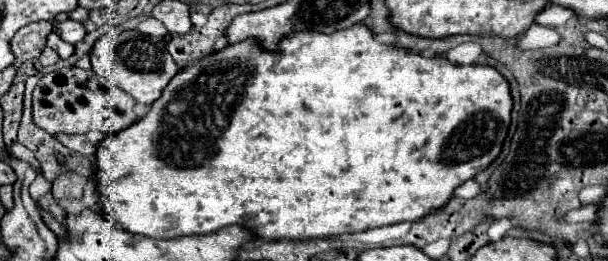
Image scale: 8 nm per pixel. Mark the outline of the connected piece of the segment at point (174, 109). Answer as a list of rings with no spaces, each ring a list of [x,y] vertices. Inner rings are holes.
[[[355,24],[351,28],[345,28],[341,32],[333,32],[333,34],[319,34],[319,32],[311,32],[311,30],[303,30],[303,32],[293,32],[285,38],[281,38],[279,48],[277,50],[267,50],[259,44],[259,40],[245,40],[245,42],[237,42],[231,44],[223,50],[219,50],[217,54],[205,56],[199,62],[179,70],[179,74],[169,82],[169,86],[165,88],[161,100],[157,100],[149,114],[145,118],[141,118],[137,124],[107,136],[101,146],[97,148],[97,182],[99,182],[99,192],[101,192],[101,204],[105,208],[105,212],[111,216],[111,220],[119,226],[125,228],[127,232],[133,234],[143,234],[143,236],[151,236],[151,238],[181,238],[181,236],[191,236],[191,234],[209,234],[209,232],[217,232],[223,226],[231,226],[231,224],[245,224],[249,230],[253,230],[259,238],[267,240],[267,238],[275,238],[275,240],[309,240],[309,238],[327,238],[327,236],[341,236],[341,234],[353,234],[353,232],[361,232],[361,230],[369,230],[369,228],[379,228],[379,226],[387,226],[387,224],[397,224],[397,222],[415,222],[419,218],[423,218],[425,214],[429,214],[431,208],[439,208],[443,204],[449,202],[449,198],[453,196],[455,188],[461,186],[465,180],[473,178],[475,174],[479,174],[481,170],[489,168],[489,164],[501,154],[503,142],[507,138],[507,130],[511,124],[511,110],[513,110],[513,98],[511,98],[511,88],[507,78],[495,70],[493,66],[459,66],[449,62],[445,56],[433,56],[433,58],[425,58],[419,54],[413,54],[405,48],[399,46],[385,46],[379,44],[375,40],[375,34],[371,28],[367,28],[365,24]]]

